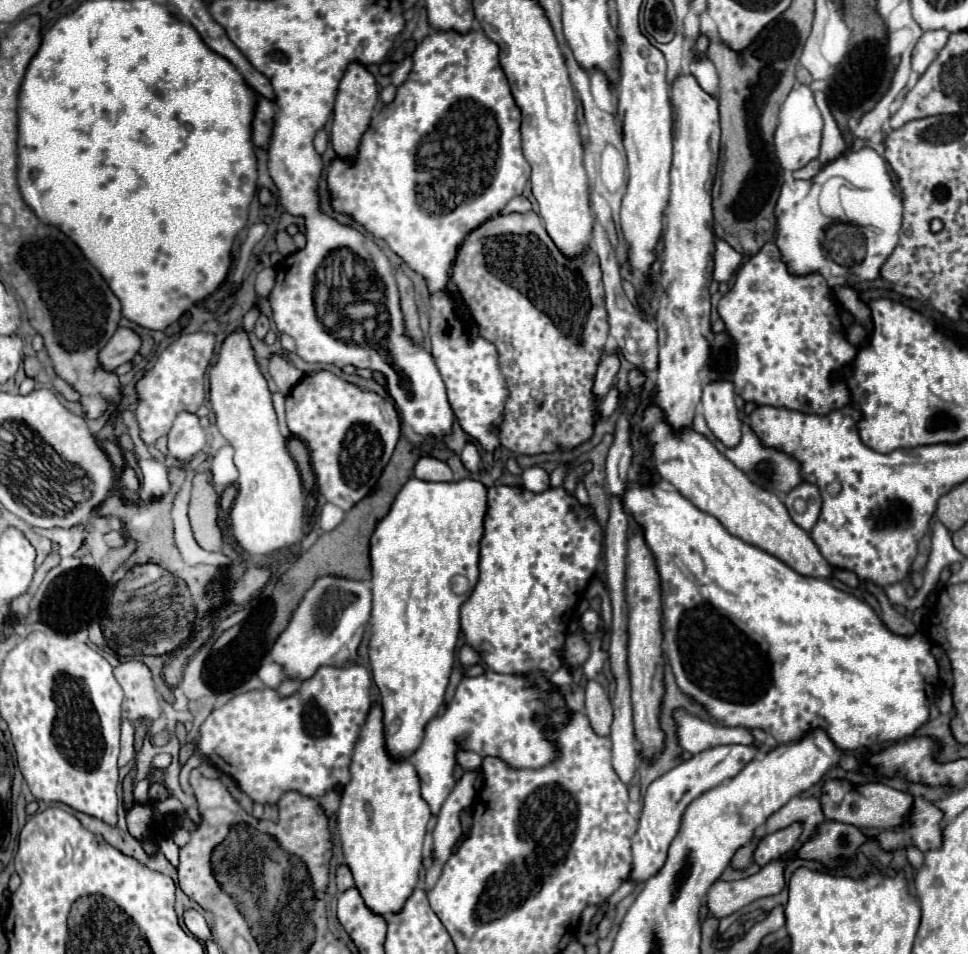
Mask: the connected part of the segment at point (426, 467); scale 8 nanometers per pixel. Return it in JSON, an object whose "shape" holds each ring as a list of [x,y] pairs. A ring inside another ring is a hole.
{"shape":[[[421,457],[415,465],[413,475],[423,481],[449,481],[449,479],[453,479],[449,465],[435,459],[435,457]]]}

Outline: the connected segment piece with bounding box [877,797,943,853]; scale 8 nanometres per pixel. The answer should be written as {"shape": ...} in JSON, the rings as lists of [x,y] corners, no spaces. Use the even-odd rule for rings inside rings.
{"shape":[[[913,797],[911,811],[907,813],[907,827],[885,829],[879,833],[877,841],[881,849],[895,851],[905,847],[917,847],[919,851],[937,849],[943,843],[943,811],[927,801],[925,797]]]}

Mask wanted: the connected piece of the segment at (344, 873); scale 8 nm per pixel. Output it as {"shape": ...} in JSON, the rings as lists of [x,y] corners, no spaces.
{"shape":[[[339,865],[337,867],[337,875],[335,875],[335,881],[337,881],[337,889],[339,891],[347,891],[355,885],[353,881],[353,875],[351,875],[351,869],[347,865]]]}

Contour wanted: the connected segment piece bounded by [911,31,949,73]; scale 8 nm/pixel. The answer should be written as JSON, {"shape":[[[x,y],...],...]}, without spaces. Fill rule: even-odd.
{"shape":[[[925,31],[921,35],[921,39],[917,41],[917,45],[913,49],[913,55],[911,55],[913,71],[925,72],[929,63],[937,57],[937,53],[947,43],[947,37],[949,37],[949,31]],[[917,59],[921,59],[921,61],[917,61]]]}

